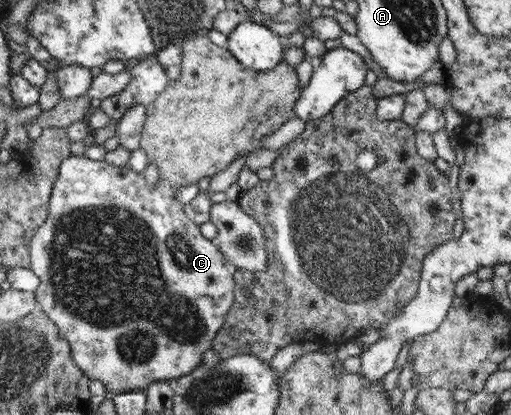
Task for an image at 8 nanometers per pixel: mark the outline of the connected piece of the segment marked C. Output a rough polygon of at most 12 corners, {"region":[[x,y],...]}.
{"region":[[86,155],[32,239],[40,310],[116,394],[233,305],[178,189]]}

